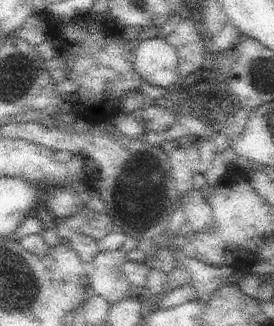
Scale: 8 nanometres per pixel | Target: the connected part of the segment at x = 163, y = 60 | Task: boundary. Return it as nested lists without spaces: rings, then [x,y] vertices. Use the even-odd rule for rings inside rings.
[[[152,38],[140,42],[134,52],[133,68],[143,78],[144,82],[162,86],[165,89],[176,88],[179,82],[179,56],[166,39]]]

